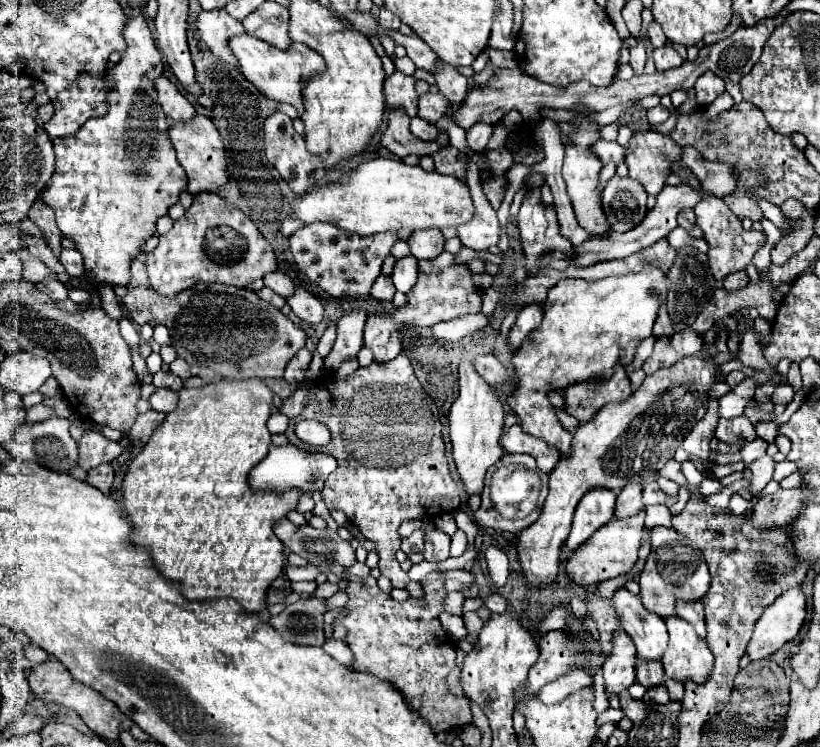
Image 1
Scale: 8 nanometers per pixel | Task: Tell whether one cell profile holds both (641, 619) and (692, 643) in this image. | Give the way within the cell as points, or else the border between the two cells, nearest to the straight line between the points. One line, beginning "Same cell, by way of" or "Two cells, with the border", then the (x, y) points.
Two cells, with the border (661, 660), (664, 650), (667, 650), (668, 647), (668, 631), (666, 628), (664, 618)

